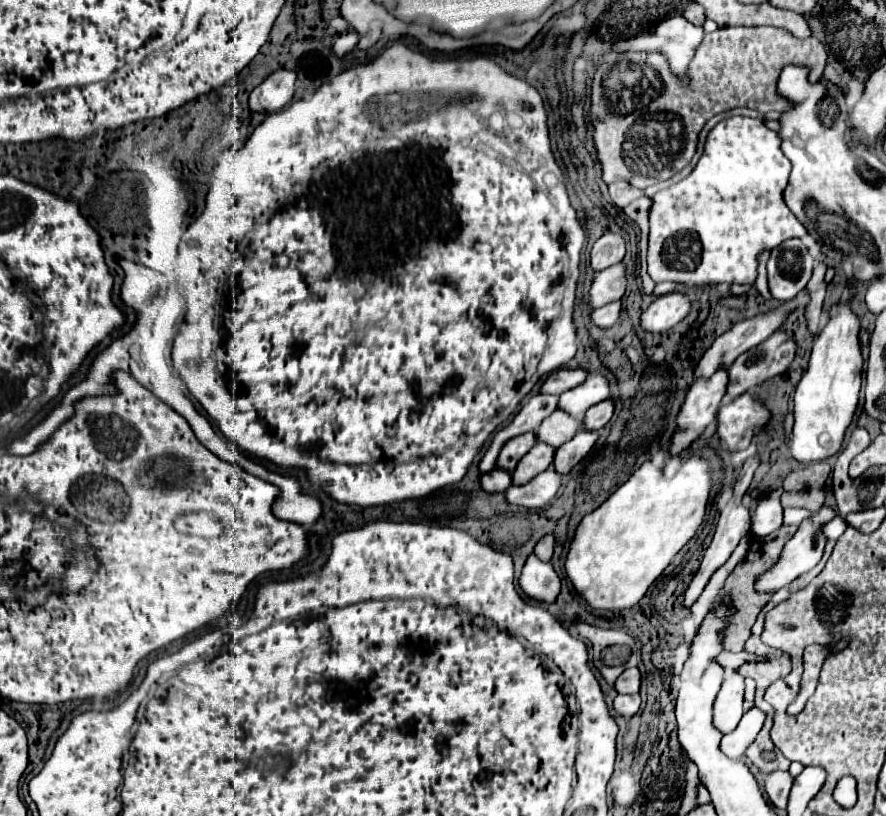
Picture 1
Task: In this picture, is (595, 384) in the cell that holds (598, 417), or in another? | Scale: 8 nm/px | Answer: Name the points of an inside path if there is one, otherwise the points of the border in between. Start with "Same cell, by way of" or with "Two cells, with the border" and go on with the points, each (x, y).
Two cells, with the border (581, 419), (584, 418), (586, 411), (590, 409), (590, 407), (597, 405), (598, 403), (600, 403), (600, 401), (605, 401), (606, 399), (610, 398)

